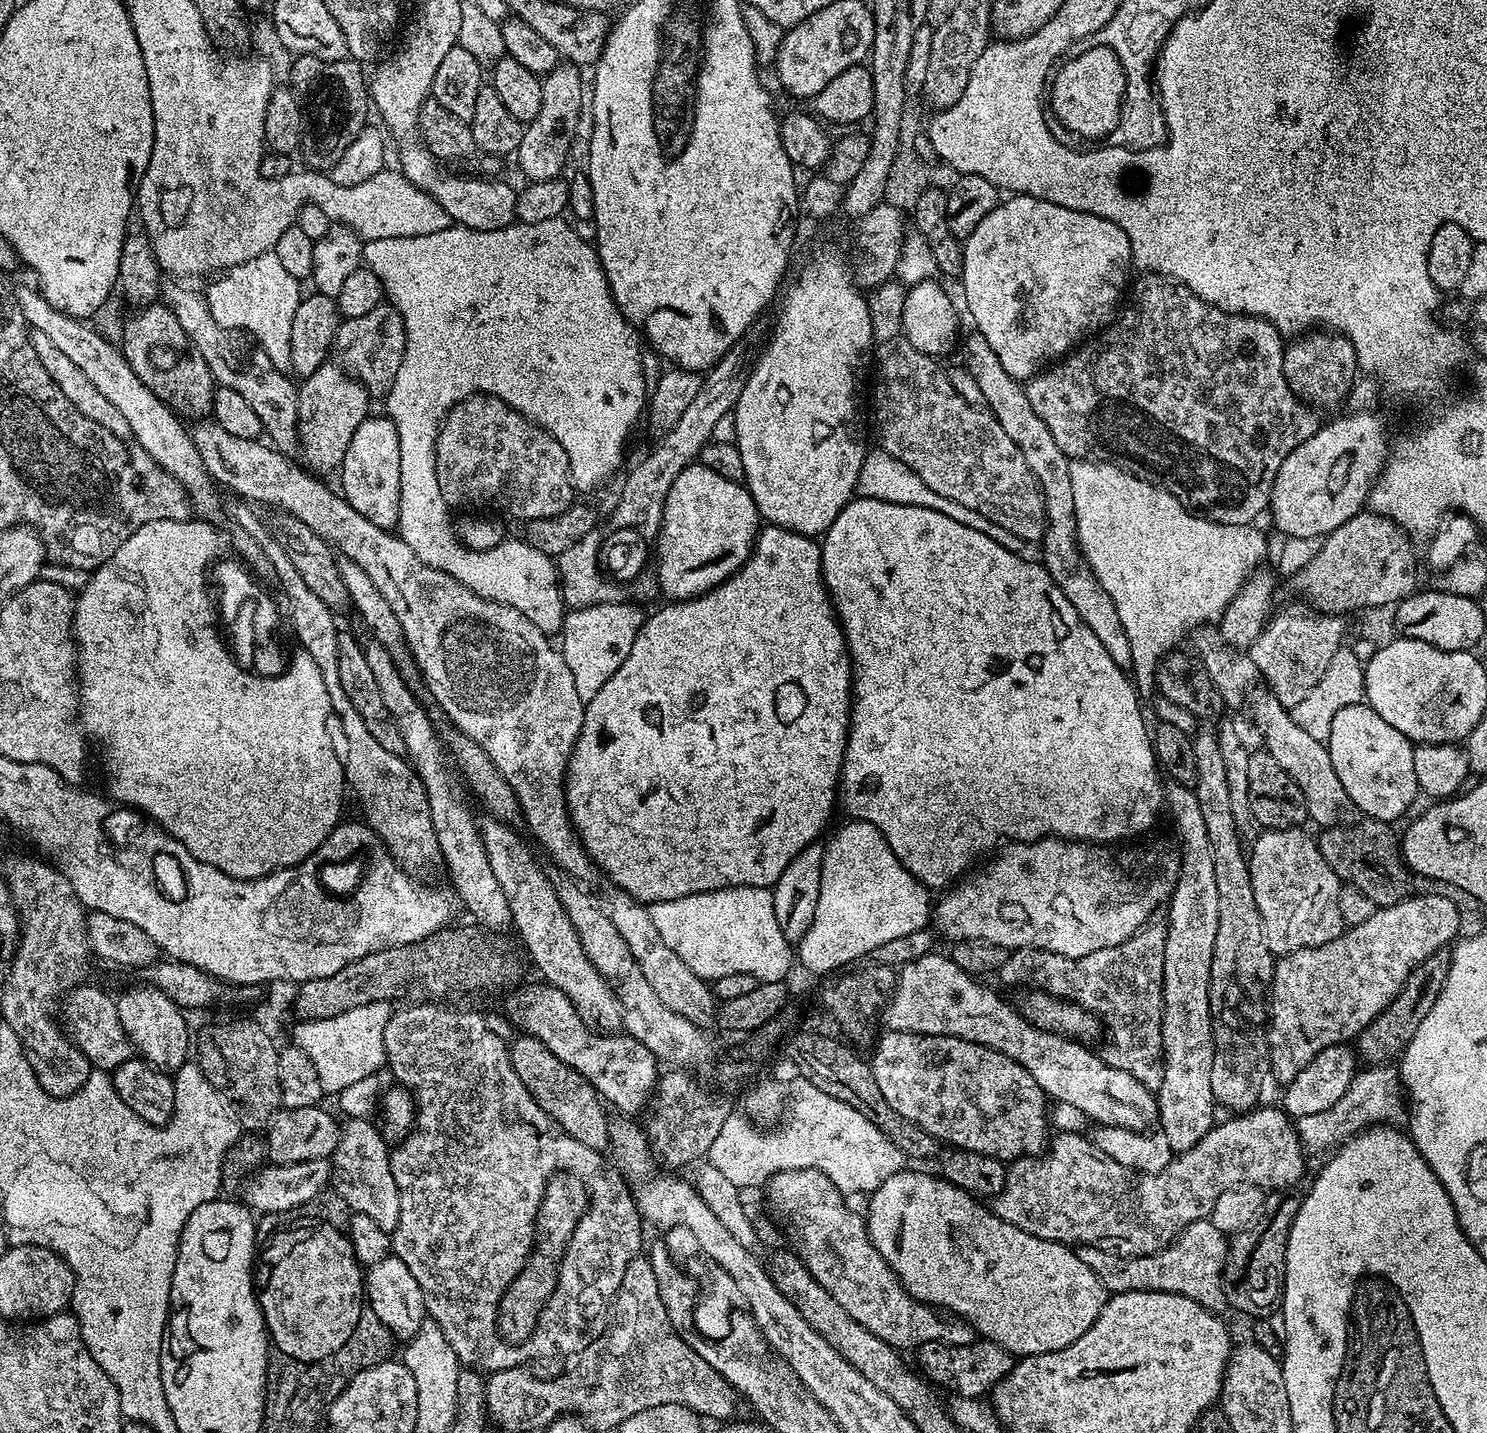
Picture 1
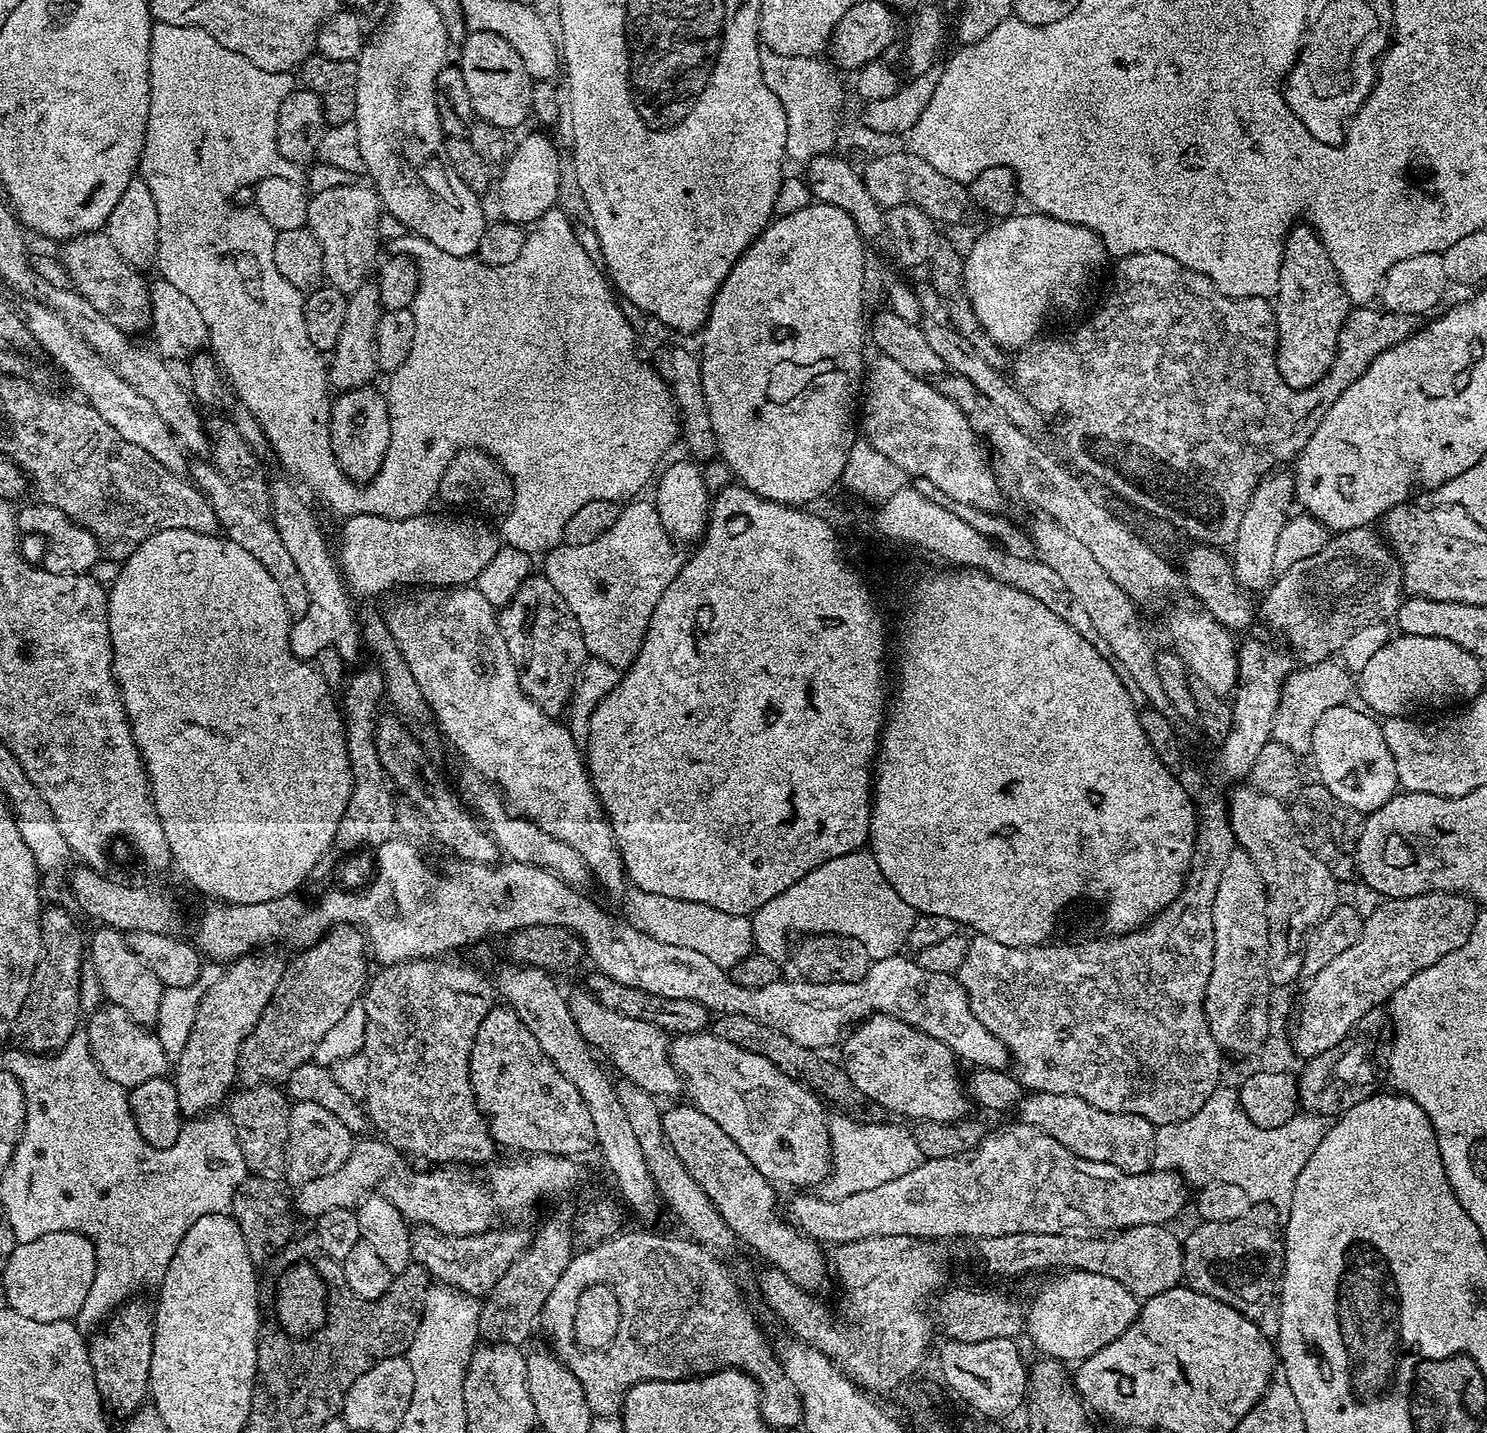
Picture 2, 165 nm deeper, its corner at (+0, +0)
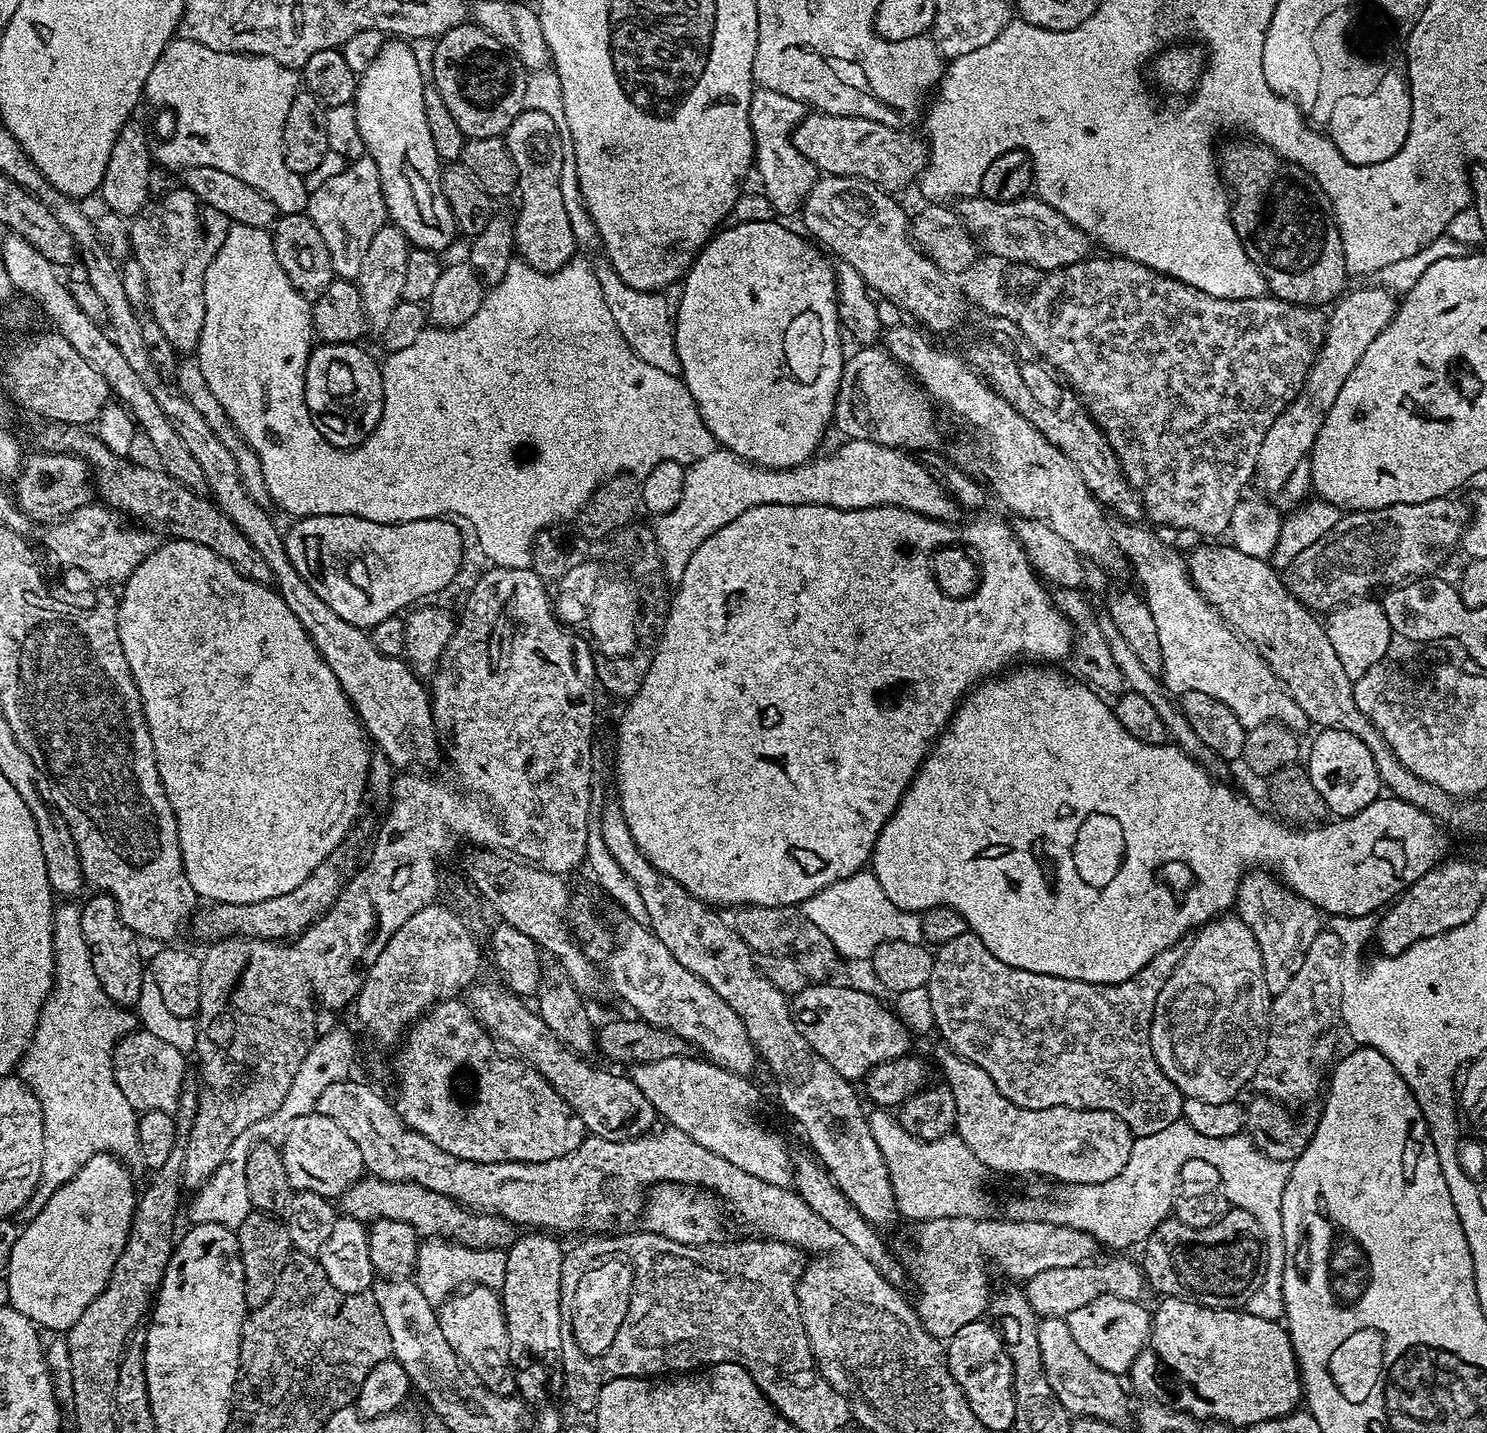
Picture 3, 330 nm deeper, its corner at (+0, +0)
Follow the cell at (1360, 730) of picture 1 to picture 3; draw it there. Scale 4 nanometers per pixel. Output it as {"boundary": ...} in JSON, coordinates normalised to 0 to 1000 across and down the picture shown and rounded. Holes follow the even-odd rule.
{"boundary":[[[889,508],[884,512],[882,523],[878,525],[878,535],[884,551],[889,554],[891,565],[896,570],[903,571],[913,568],[929,553],[927,535],[924,535],[924,526],[919,523],[919,518],[905,509]]]}

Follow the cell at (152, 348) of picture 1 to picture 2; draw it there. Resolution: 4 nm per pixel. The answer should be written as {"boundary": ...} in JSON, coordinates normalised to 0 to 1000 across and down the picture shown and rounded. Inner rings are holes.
{"boundary":[[[69,161],[59,162],[57,165],[51,165],[42,168],[41,176],[39,176],[40,185],[44,188],[48,200],[69,219],[73,225],[77,225],[79,230],[87,233],[100,231],[102,227],[102,208],[100,207],[100,199],[96,195],[92,188],[82,183],[79,174],[77,174],[74,166]]]}

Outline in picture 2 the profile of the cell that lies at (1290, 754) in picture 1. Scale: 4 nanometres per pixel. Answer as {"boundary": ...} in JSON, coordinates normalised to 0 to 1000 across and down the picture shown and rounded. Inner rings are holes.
{"boundary":[[[804,423],[790,425],[785,433],[785,444],[788,446],[787,452],[792,456],[792,459],[795,459],[804,474],[811,476],[814,482],[824,487],[828,486],[832,482],[834,475],[832,447],[829,447],[829,442],[820,436],[814,428]]]}

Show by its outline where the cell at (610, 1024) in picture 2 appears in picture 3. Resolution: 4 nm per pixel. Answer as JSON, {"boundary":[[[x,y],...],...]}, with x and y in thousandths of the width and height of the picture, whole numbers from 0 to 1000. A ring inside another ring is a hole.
{"boundary":[[[467,736],[454,737],[438,742],[425,742],[424,753],[451,786],[467,794],[469,800],[475,800],[475,803],[494,811],[496,816],[502,816],[502,819],[507,819],[512,825],[531,828],[534,823],[533,807],[529,797],[508,779],[510,761],[503,751],[497,751],[475,738],[468,739]]]}

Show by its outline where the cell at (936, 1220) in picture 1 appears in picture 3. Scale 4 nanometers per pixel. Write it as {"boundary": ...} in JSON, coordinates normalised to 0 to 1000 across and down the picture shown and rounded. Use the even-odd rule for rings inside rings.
{"boundary":[[[748,904],[736,906],[736,909],[728,911],[728,914],[722,914],[719,917],[717,920],[718,927],[720,931],[722,931],[722,936],[725,936],[726,941],[729,943],[730,948],[733,948],[733,950],[741,953],[741,956],[744,956],[746,959],[755,961],[757,959],[761,958],[761,951],[772,938],[772,932],[775,927],[775,920],[773,913],[769,913],[769,911],[767,908],[758,907],[757,906],[749,906]]]}

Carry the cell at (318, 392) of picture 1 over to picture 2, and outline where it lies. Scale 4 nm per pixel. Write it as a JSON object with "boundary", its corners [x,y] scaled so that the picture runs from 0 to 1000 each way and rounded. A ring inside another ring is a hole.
{"boundary":[[[246,197],[241,200],[241,202],[233,204],[233,208],[233,222],[230,224],[227,239],[222,246],[222,253],[220,255],[220,266],[227,274],[235,274],[239,271],[247,271],[252,266],[250,264],[254,262],[253,234],[254,233],[254,225],[257,220],[256,204],[252,197]]]}

